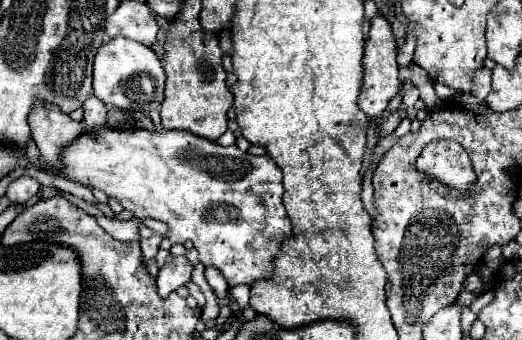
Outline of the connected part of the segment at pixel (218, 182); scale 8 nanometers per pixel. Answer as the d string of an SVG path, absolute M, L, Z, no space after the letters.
M99 126L97 132L83 132L77 140L65 146L59 154L59 168L51 168L41 160L41 170L61 174L87 188L97 188L109 198L121 202L139 220L155 218L169 224L169 242L193 242L199 250L199 260L205 266L221 270L229 286L251 284L261 278L271 278L273 256L279 244L291 234L291 220L285 214L281 202L281 170L265 156L251 156L241 152L237 146L219 146L213 140L197 138L185 130L163 130L163 132L119 132L109 126Z

